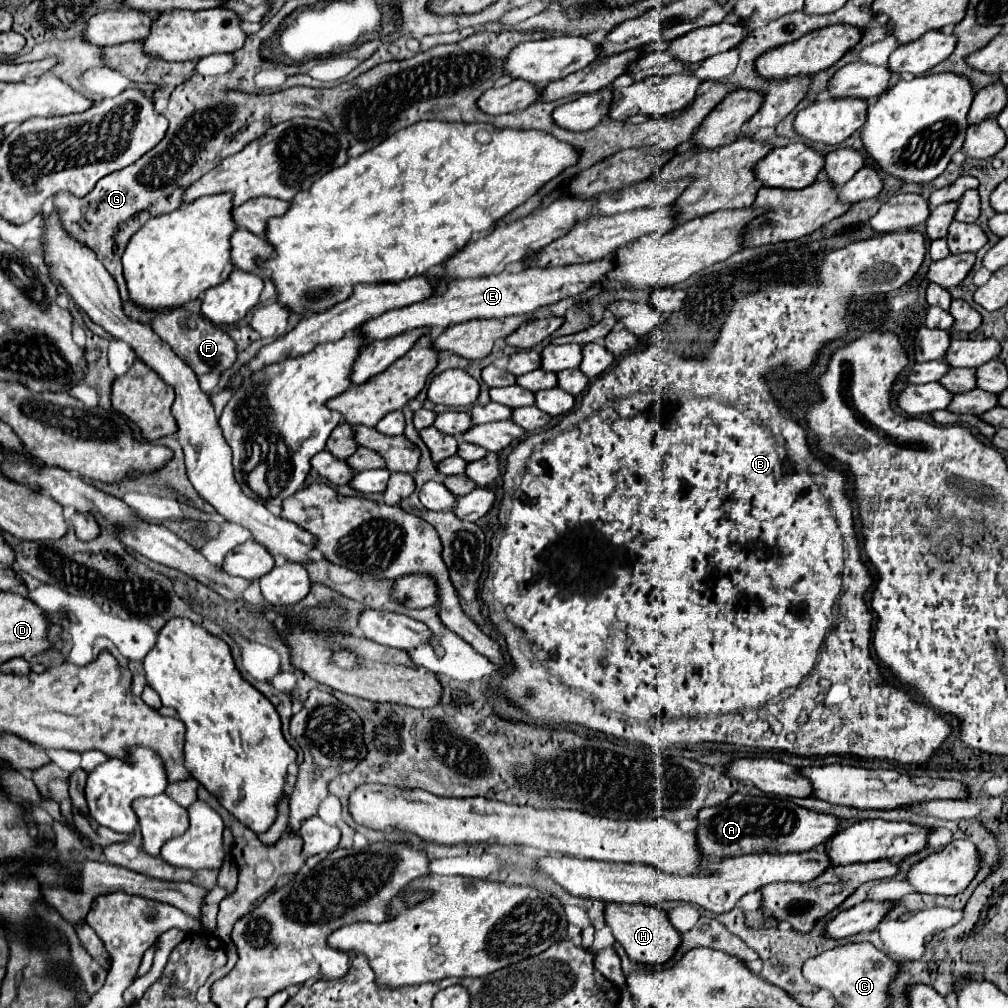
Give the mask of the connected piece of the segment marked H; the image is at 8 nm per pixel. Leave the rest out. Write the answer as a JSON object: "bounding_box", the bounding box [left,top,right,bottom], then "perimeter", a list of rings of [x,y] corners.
{"bounding_box":[606,902,682,964],"perimeter":[[[610,902],[606,904],[606,924],[612,928],[614,938],[622,944],[626,950],[628,958],[636,964],[666,964],[678,950],[682,938],[670,924],[666,912],[654,908],[654,906],[644,906],[644,904],[616,904]]]}

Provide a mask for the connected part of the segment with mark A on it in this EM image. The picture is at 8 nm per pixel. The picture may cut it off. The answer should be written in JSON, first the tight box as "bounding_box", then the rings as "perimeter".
{"bounding_box":[696,792,842,858],"perimeter":[[[738,792],[714,808],[702,808],[696,820],[700,822],[698,826],[700,850],[704,852],[704,856],[718,856],[718,858],[734,858],[760,852],[778,854],[778,852],[812,850],[828,842],[828,838],[832,838],[842,826],[842,820],[838,820],[832,814],[800,808],[792,800],[788,800],[786,806],[786,798],[744,796]]]}

